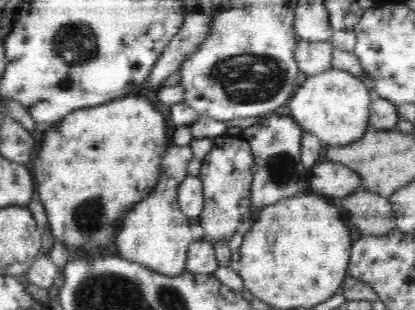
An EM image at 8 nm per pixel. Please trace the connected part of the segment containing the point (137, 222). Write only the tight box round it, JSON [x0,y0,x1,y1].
[114,144,195,277]

